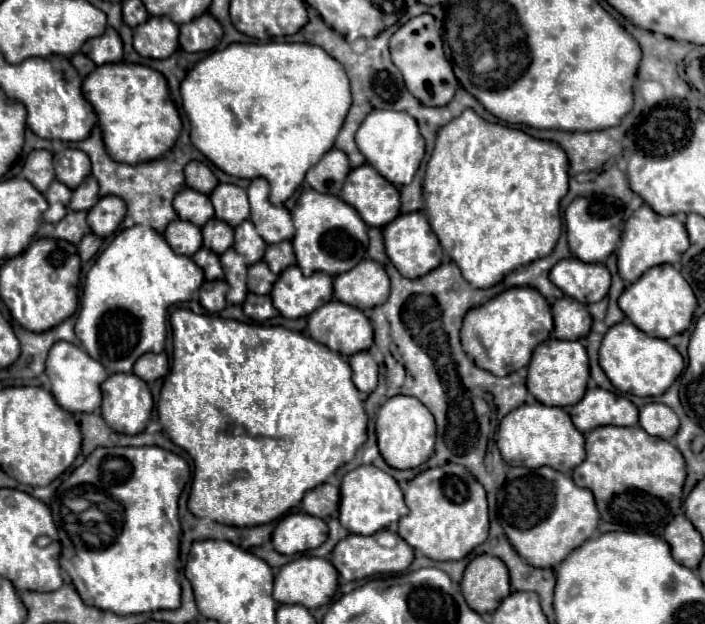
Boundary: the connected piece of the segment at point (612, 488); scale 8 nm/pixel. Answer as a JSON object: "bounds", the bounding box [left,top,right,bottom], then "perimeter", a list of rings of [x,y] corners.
{"bounds":[572,425,686,535],"perimeter":[[[640,425],[634,427],[596,427],[586,435],[586,459],[580,463],[572,479],[580,487],[592,489],[596,497],[598,511],[604,521],[620,523],[630,527],[630,531],[642,531],[652,535],[662,535],[664,527],[678,515],[680,503],[682,503],[682,489],[686,481],[686,465],[682,453],[670,445],[670,441],[652,437],[640,429]]]}

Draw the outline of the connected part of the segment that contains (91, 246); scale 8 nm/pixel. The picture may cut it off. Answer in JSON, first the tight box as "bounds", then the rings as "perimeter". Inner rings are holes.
{"bounds":[78,233,102,263],"perimeter":[[[88,233],[88,235],[82,237],[82,241],[80,241],[80,245],[78,245],[78,255],[80,255],[80,259],[86,263],[86,261],[90,261],[94,255],[98,255],[100,247],[102,247],[102,239],[100,239],[98,235],[94,235],[94,233]]]}

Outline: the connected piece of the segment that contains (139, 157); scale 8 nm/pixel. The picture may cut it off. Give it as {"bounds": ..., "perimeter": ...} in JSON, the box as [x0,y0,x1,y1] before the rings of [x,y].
{"bounds":[82,61,182,165],"perimeter":[[[126,61],[100,65],[84,79],[82,93],[98,117],[106,151],[114,161],[136,165],[158,159],[174,147],[182,121],[174,103],[168,103],[166,77],[156,69]]]}

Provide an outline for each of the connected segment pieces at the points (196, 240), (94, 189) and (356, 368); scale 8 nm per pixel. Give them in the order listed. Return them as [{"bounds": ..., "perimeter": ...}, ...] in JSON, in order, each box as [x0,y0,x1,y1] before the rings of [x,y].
[{"bounds":[164,219,202,257],"perimeter":[[[176,219],[168,225],[168,229],[164,231],[164,239],[176,253],[186,257],[192,257],[202,247],[200,227],[182,219]]]},{"bounds":[70,175,98,211],"perimeter":[[[88,175],[82,181],[82,185],[72,191],[70,209],[72,211],[88,211],[94,207],[96,201],[98,201],[98,181],[92,175]]]},{"bounds":[348,351,378,393],"perimeter":[[[360,351],[348,359],[352,367],[352,381],[362,393],[372,393],[378,385],[378,365],[368,351]]]}]

